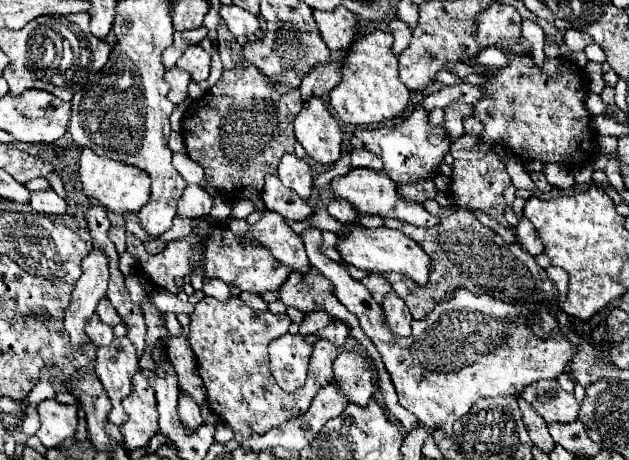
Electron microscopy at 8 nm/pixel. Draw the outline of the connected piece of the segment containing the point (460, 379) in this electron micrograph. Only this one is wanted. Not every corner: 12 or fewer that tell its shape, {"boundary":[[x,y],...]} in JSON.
{"boundary":[[302,234],[358,316],[398,404],[450,432],[472,404],[552,380],[576,348],[516,306],[456,290],[408,338]]}

